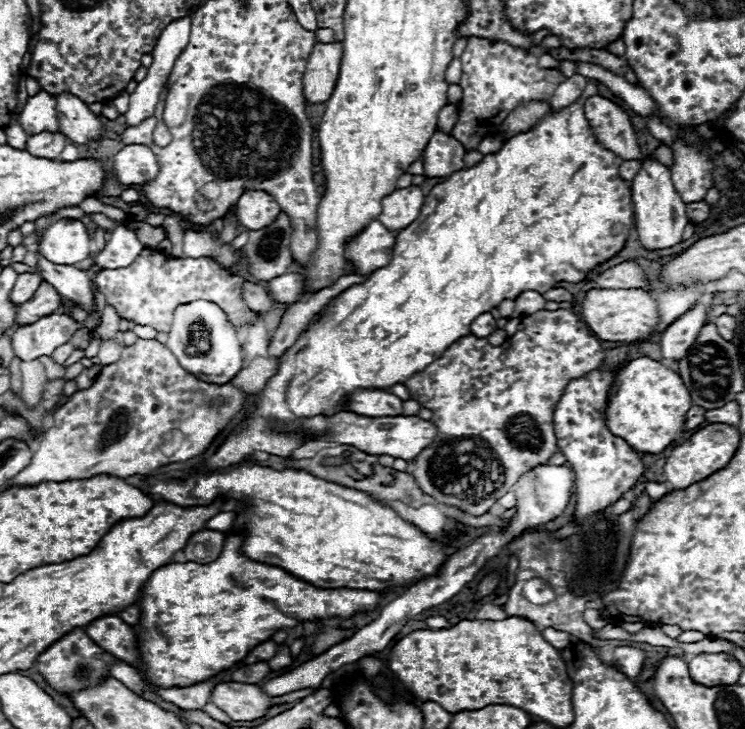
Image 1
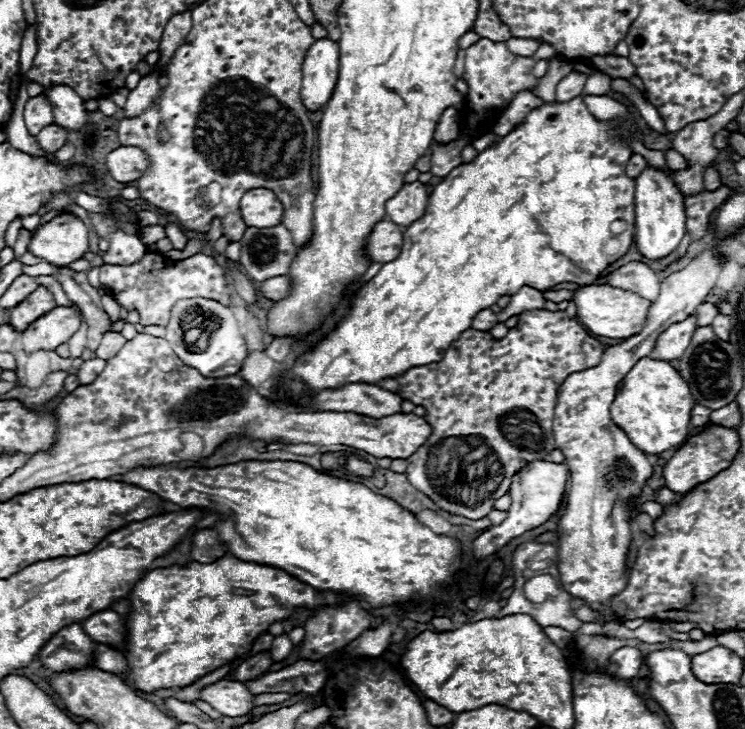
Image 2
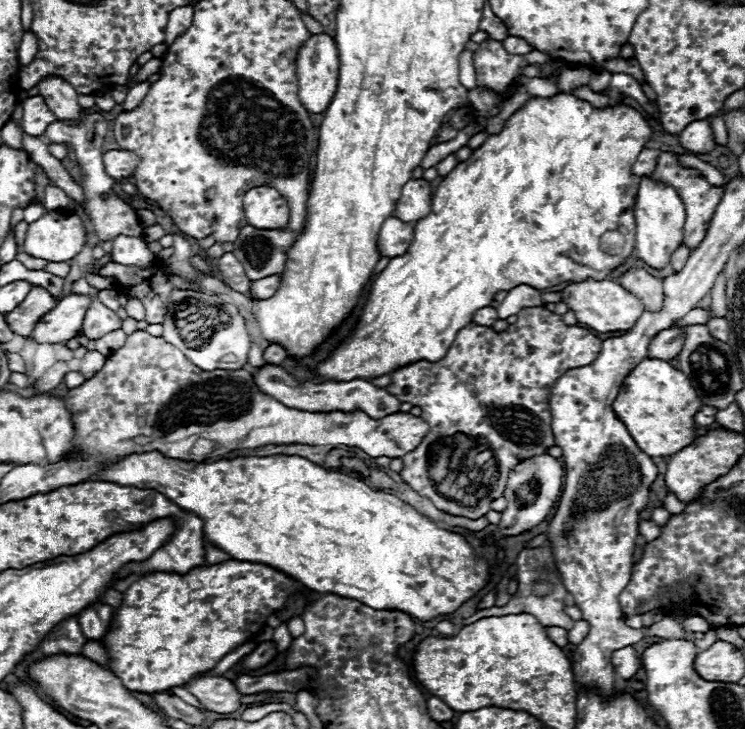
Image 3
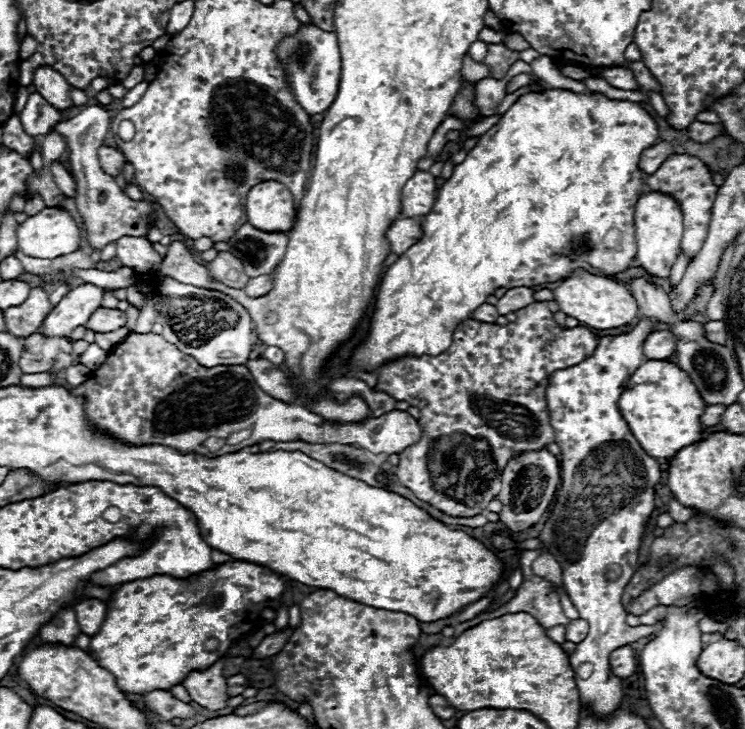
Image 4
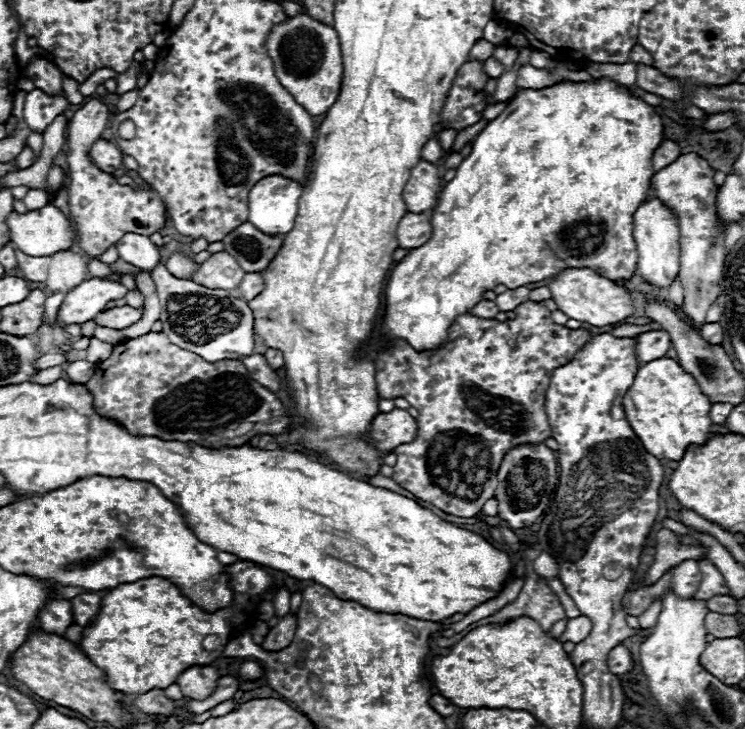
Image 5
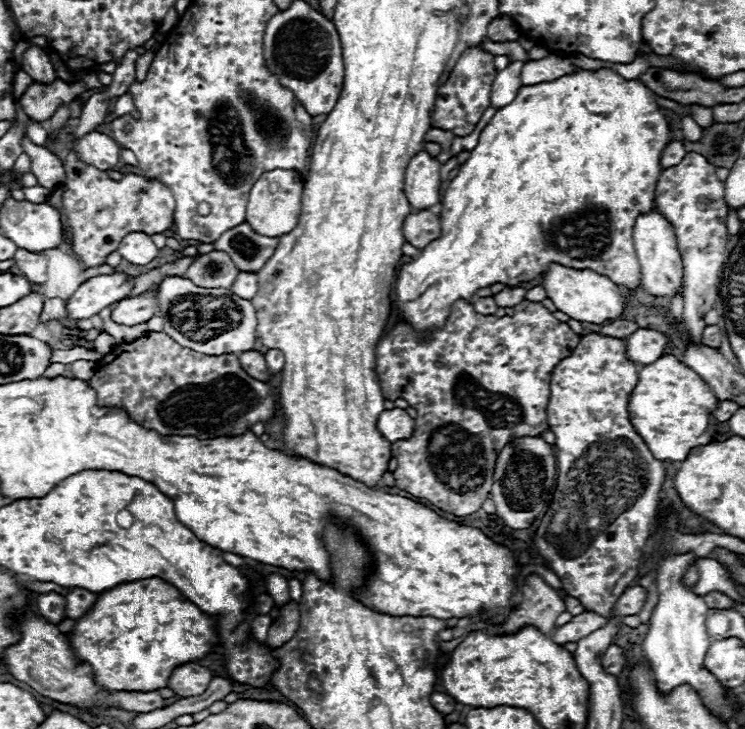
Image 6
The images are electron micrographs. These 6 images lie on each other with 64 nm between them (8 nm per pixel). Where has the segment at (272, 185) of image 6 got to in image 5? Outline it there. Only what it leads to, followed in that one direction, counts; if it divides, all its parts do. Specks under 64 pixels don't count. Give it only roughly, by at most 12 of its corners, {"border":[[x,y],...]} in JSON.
{"border":[[280,174],[254,184],[248,222],[288,234],[302,186]]}

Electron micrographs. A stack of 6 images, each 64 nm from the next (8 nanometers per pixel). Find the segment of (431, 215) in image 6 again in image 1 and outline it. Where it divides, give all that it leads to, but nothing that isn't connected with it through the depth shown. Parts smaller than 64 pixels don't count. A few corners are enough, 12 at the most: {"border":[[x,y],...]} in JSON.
{"border":[[378,220],[346,246],[346,258],[368,274],[392,258],[396,230]]}

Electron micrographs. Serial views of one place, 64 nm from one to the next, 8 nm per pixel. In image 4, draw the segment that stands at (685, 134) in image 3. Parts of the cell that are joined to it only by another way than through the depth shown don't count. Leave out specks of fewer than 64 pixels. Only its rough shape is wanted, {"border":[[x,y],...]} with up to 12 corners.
{"border":[[724,122],[690,124],[690,138],[696,142],[708,142],[724,132]]}

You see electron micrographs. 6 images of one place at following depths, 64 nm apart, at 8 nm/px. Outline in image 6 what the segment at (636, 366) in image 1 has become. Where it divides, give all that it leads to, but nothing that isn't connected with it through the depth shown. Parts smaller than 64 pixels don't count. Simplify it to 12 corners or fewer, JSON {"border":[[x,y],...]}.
{"border":[[666,354],[640,368],[630,422],[654,458],[716,436],[718,398]]}

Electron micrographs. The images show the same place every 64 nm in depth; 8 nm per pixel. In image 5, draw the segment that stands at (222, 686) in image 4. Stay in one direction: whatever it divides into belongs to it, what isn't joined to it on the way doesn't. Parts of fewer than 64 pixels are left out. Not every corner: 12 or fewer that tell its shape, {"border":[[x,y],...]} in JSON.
{"border":[[190,666],[176,678],[186,698],[214,692],[216,668]]}

